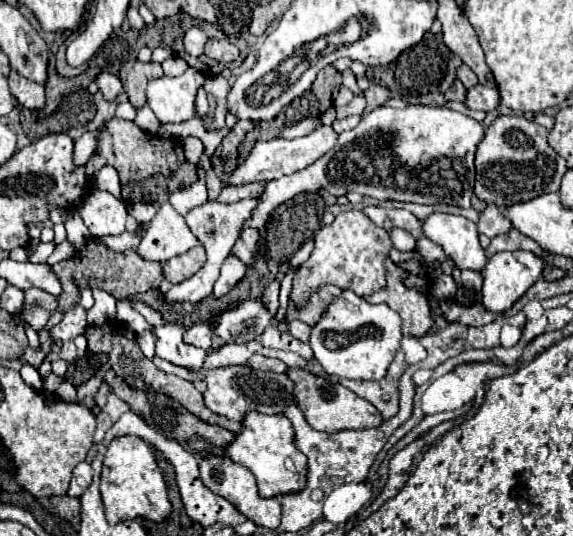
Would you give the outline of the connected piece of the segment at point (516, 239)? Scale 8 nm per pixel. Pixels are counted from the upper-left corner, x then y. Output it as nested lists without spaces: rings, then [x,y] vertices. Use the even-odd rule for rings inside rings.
[[[510,229],[508,233],[494,237],[490,241],[486,253],[488,253],[488,257],[492,257],[494,253],[500,253],[500,251],[518,251],[518,249],[532,251],[542,259],[548,255],[546,251],[542,251],[542,247],[538,247],[538,243],[534,243],[534,239],[526,239],[526,235],[522,235],[518,229]]]

